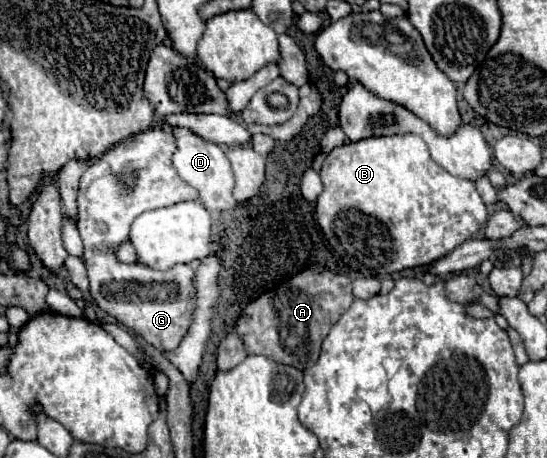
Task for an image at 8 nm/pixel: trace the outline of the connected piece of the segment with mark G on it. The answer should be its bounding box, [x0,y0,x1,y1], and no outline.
[77,125,197,351]

